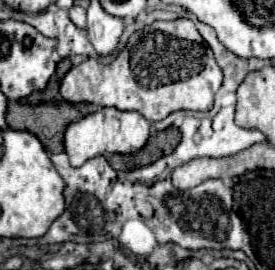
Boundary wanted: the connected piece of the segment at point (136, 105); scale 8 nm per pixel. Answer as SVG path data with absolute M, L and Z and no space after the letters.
M191 19L153 21L135 31L111 63L85 59L61 81L61 97L69 103L93 103L121 111L139 111L147 121L161 121L175 111L209 111L223 73Z

